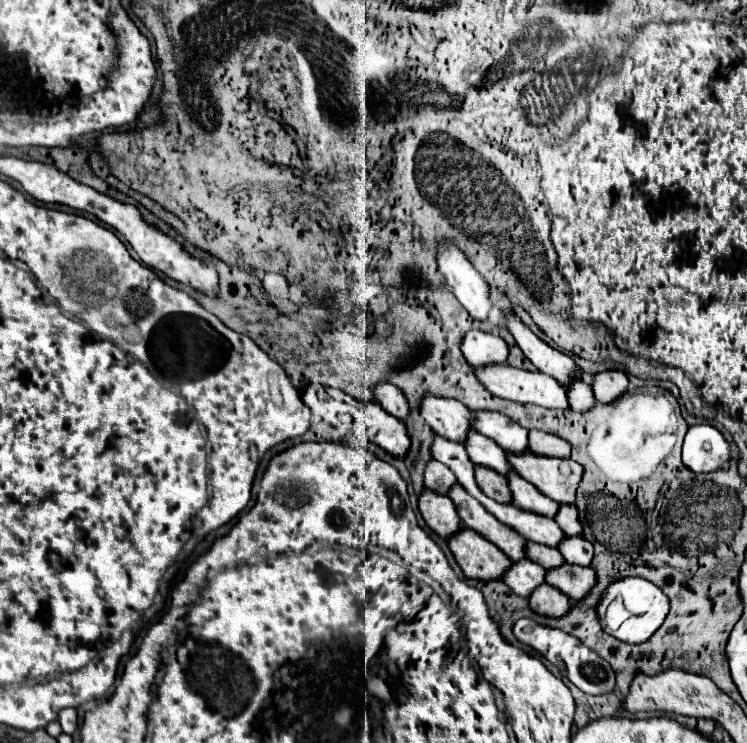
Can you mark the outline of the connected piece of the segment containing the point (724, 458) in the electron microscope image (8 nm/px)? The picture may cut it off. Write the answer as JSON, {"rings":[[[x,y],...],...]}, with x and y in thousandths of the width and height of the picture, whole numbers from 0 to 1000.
{"rings":[[[933,571],[920,579],[914,595],[914,624],[930,638],[965,633],[979,619],[979,600],[971,587],[949,571]]]}

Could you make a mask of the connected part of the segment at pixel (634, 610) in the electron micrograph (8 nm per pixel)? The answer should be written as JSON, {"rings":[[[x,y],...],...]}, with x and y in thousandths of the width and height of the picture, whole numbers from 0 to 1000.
{"rings":[[[837,778],[837,781],[818,786],[815,794],[810,797],[807,808],[799,816],[802,829],[805,829],[805,824],[810,824],[818,805],[823,805],[815,799],[831,802],[837,808],[839,821],[845,821],[845,826],[861,829],[858,856],[866,851],[866,859],[871,859],[885,845],[885,840],[890,837],[890,832],[896,826],[896,805],[888,799],[885,791],[880,791],[877,786],[871,786],[863,778]]]}

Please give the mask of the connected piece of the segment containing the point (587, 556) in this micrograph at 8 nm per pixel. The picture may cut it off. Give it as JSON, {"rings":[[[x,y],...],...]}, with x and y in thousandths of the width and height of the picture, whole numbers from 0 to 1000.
{"rings":[[[756,724],[756,732],[751,732],[751,740],[748,740],[756,754],[762,759],[772,759],[772,762],[791,762],[791,754],[794,754],[794,732],[783,724]]]}

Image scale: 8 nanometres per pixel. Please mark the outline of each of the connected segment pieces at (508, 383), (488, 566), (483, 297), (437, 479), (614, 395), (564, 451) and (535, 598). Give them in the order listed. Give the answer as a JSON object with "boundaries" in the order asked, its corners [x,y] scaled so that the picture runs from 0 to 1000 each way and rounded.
{"boundaries":[[[[660,490],[660,495],[639,495],[636,501],[649,522],[665,536],[740,552],[762,549],[756,525],[743,511],[735,511],[735,506],[724,506],[724,501],[705,501],[679,490]]],[[[628,711],[601,724],[601,738],[631,781],[671,781],[687,759],[663,732]]],[[[588,328],[585,342],[588,366],[596,371],[601,390],[622,412],[622,417],[641,433],[655,431],[655,420],[663,409],[655,401],[655,385],[644,369],[606,334],[606,328]]],[[[577,619],[572,624],[572,633],[569,633],[569,657],[572,659],[598,668],[604,654],[609,654],[609,651],[612,651],[612,643],[606,641],[606,635],[601,635],[601,630],[596,630],[596,624],[590,624],[585,619]]],[[[813,498],[813,501],[805,501],[797,506],[794,525],[797,525],[797,533],[802,541],[818,544],[839,528],[839,517],[842,517],[842,511],[837,503],[826,501],[826,498]]],[[[708,579],[708,603],[719,614],[732,616],[762,616],[764,614],[764,598],[751,592],[743,584],[730,584],[724,579]]],[[[724,786],[708,805],[708,816],[724,826],[724,829],[735,829],[735,832],[754,832],[762,826],[764,818],[764,808],[748,797],[746,791],[735,789],[735,786]]]]}

